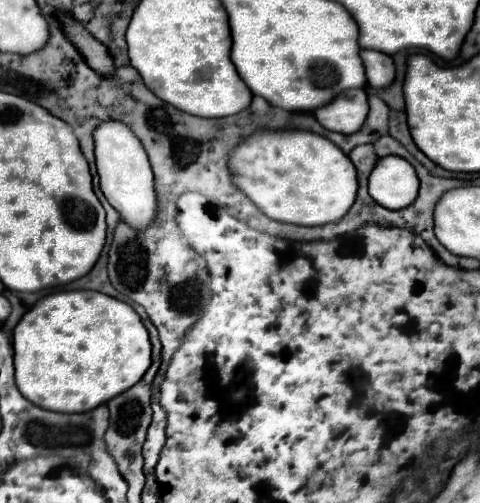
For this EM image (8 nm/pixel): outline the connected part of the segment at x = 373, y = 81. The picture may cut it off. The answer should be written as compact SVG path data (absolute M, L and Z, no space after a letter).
M362 51L360 55L362 55L364 67L366 67L368 85L372 89L384 89L394 83L396 67L394 67L392 57L386 55L386 65L384 65L384 55L380 55L378 51Z

